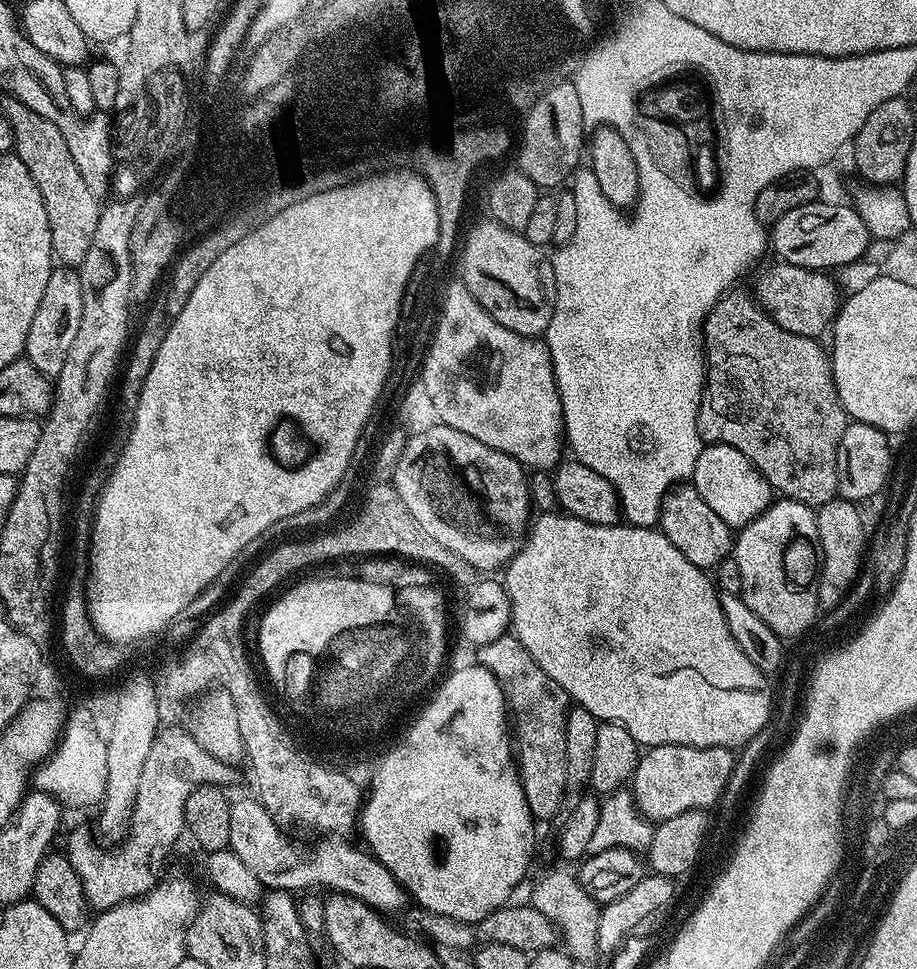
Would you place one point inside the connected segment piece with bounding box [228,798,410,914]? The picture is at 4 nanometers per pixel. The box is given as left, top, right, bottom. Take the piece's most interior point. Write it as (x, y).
(281, 865)

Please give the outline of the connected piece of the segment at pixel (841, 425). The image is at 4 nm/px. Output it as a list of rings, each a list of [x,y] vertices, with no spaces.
[[[729,290],[725,292],[704,320],[706,375],[704,377],[704,393],[700,396],[698,422],[696,423],[700,431],[701,441],[705,445],[725,444],[726,446],[734,446],[734,450],[746,454],[749,462],[764,475],[773,493],[808,504],[813,510],[821,508],[826,502],[837,499],[838,474],[836,473],[836,463],[838,462],[838,442],[842,442],[842,434],[846,434],[846,426],[850,423],[849,414],[838,398],[838,390],[832,377],[832,362],[829,353],[826,351],[825,345],[824,348],[820,345],[821,341],[819,339],[803,336],[802,334],[790,334],[790,330],[782,330],[782,326],[778,326],[768,317],[759,299],[751,291],[749,291],[750,293],[736,291]]]

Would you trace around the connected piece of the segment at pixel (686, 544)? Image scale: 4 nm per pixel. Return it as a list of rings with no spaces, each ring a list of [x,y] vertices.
[[[691,483],[677,484],[664,496],[660,507],[659,531],[686,558],[686,562],[694,562],[694,566],[705,570],[715,570],[723,560],[729,559],[734,552],[734,532],[728,527],[710,506],[706,506],[702,494],[692,487]]]

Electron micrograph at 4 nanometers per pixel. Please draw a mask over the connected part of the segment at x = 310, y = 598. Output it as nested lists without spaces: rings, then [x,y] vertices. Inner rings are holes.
[[[329,574],[294,585],[269,606],[268,613],[260,620],[260,656],[268,671],[267,679],[285,682],[291,653],[301,650],[316,652],[341,628],[380,619],[388,612],[389,604],[392,604],[391,596],[378,582],[362,582]]]

